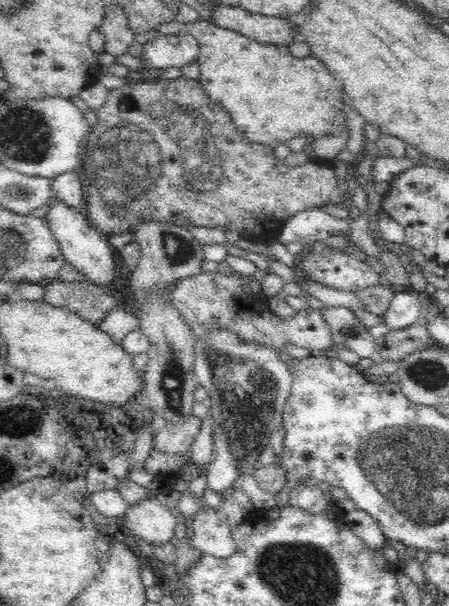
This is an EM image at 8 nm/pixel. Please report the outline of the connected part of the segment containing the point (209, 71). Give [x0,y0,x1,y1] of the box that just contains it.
[153,18,347,148]

